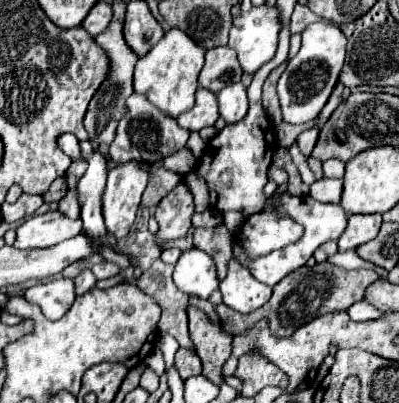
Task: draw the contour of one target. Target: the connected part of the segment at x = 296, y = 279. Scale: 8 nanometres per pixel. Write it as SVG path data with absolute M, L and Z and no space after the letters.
M324 261L314 265L312 269L308 267L300 267L294 273L288 273L282 281L278 281L278 285L274 285L274 293L270 297L270 301L266 305L262 305L260 309L256 309L254 313L248 315L240 315L233 309L224 304L216 305L214 311L220 317L222 329L230 335L238 335L244 333L244 329L252 327L254 323L258 323L260 319L268 319L272 323L272 333L278 337L288 337L290 333L294 333L294 329L298 329L300 325L324 315L324 313L332 313L338 309L348 309L350 305L358 303L364 299L364 291L370 283L382 279L376 271L368 271L368 269L356 269L356 271L346 271L342 267L334 267L332 263Z

